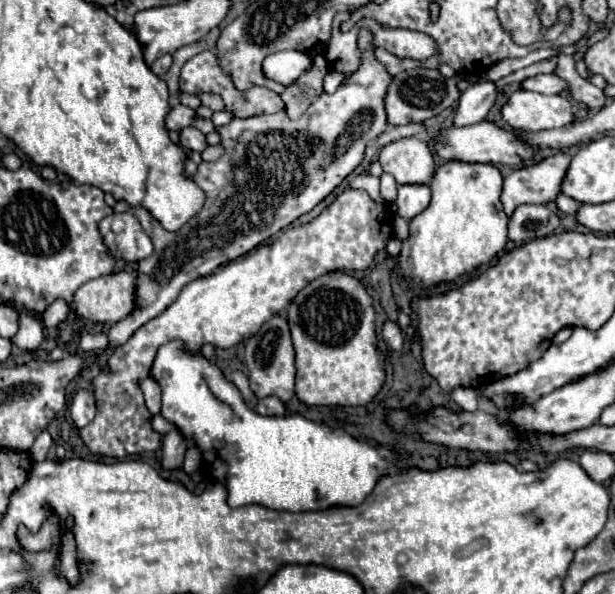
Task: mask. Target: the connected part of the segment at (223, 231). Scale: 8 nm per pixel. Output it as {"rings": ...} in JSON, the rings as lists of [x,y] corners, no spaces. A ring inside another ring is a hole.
{"rings":[[[366,28],[358,32],[360,68],[344,80],[344,96],[322,94],[298,120],[290,120],[286,112],[278,112],[250,120],[236,118],[226,126],[218,126],[216,132],[222,142],[236,140],[230,156],[232,165],[226,165],[226,172],[230,172],[228,184],[206,198],[202,210],[180,230],[168,232],[146,208],[132,208],[150,236],[154,252],[150,258],[138,262],[138,312],[112,324],[108,332],[110,348],[124,344],[142,324],[164,312],[186,284],[212,274],[220,264],[248,254],[260,242],[310,212],[362,162],[366,144],[386,130],[384,98],[392,82],[386,66],[374,58],[372,38],[374,34]],[[250,128],[260,128],[260,132],[250,132]]]}

